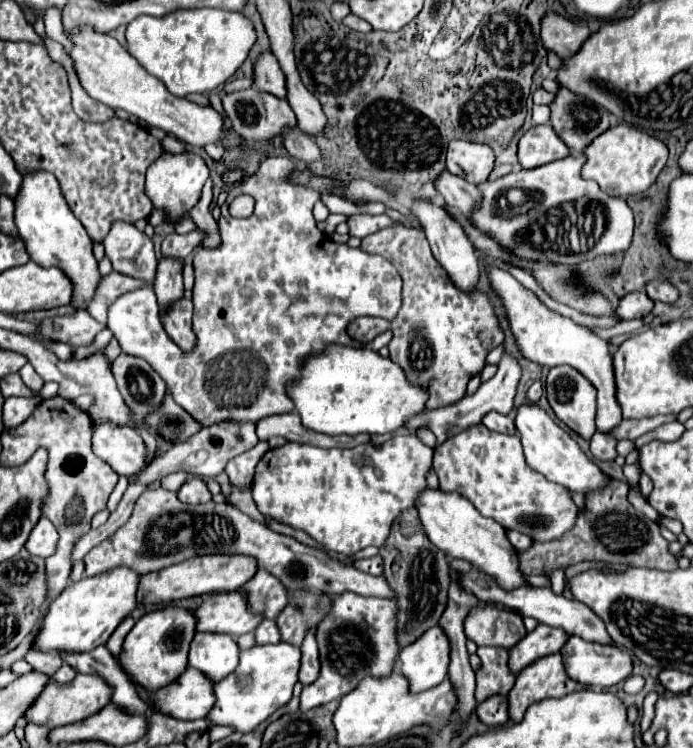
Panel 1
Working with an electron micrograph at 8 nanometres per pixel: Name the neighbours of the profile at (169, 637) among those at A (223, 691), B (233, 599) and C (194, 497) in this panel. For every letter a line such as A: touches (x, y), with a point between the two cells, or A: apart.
A: apart
B: touches (194, 620)
C: apart

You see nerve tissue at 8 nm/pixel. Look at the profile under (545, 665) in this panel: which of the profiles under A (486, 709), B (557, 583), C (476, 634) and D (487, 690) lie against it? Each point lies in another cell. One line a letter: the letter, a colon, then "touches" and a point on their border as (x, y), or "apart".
A: touches (507, 707)
B: apart
C: apart
D: touches (512, 685)

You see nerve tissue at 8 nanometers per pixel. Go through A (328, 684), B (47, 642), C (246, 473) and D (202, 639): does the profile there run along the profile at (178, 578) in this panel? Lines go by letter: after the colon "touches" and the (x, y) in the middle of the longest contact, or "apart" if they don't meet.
A: apart
B: touches (136, 591)
C: apart
D: apart

